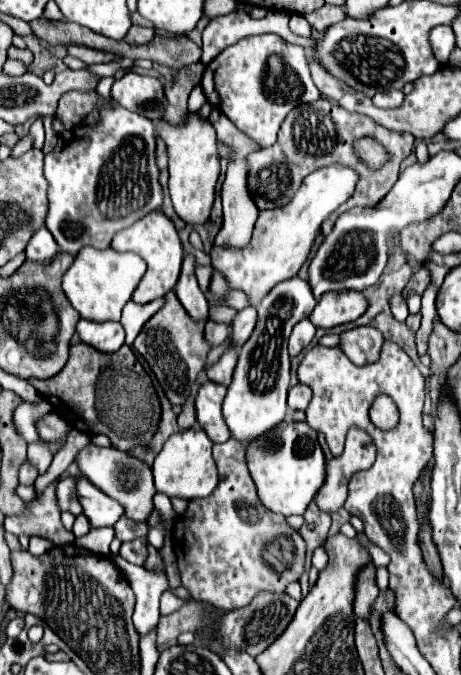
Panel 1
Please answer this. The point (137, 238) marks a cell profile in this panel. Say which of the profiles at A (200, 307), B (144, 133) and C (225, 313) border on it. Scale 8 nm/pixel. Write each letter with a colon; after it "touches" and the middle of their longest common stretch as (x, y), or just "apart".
A: touches (180, 272)
B: touches (132, 224)
C: apart

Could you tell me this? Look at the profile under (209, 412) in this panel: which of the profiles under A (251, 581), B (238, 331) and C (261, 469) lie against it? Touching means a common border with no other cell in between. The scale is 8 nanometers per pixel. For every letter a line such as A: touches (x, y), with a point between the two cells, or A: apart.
A: touches (221, 442)
B: apart
C: apart

